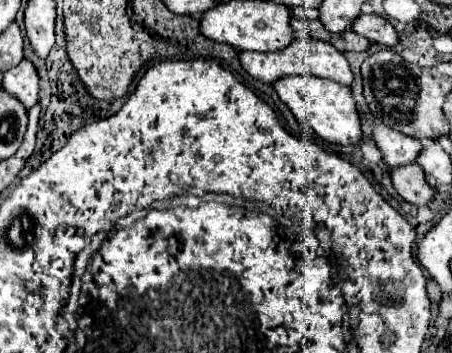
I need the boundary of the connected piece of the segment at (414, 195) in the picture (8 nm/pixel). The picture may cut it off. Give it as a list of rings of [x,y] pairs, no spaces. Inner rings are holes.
[[[404,164],[404,166],[396,166],[390,170],[390,178],[392,184],[396,188],[396,192],[412,204],[426,204],[432,200],[434,190],[430,188],[430,184],[424,180],[424,172],[418,164]]]

